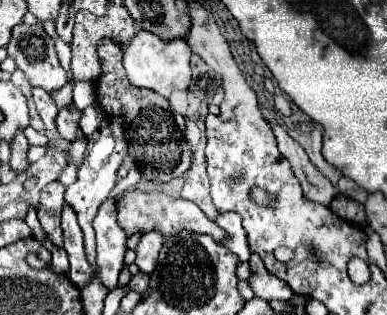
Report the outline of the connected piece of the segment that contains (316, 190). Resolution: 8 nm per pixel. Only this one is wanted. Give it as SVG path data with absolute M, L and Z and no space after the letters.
M273 124L273 130L277 136L279 152L289 160L295 176L303 186L303 194L313 202L329 206L331 200L337 196L337 190L333 188L333 184L311 164L305 150L283 130L283 126Z

